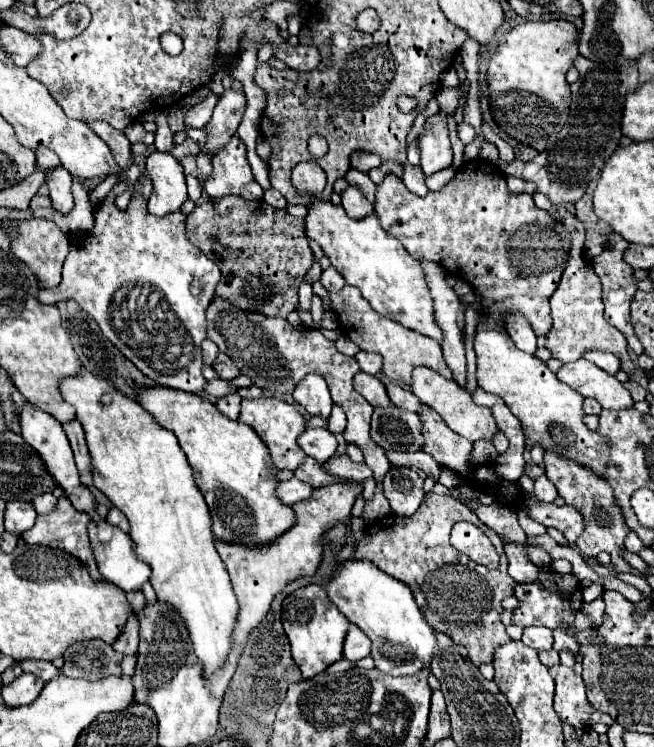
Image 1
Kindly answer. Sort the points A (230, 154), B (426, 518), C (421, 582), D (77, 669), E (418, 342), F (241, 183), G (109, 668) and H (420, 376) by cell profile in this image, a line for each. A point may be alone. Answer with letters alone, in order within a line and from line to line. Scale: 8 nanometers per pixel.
A F
B C
D G
E
H

